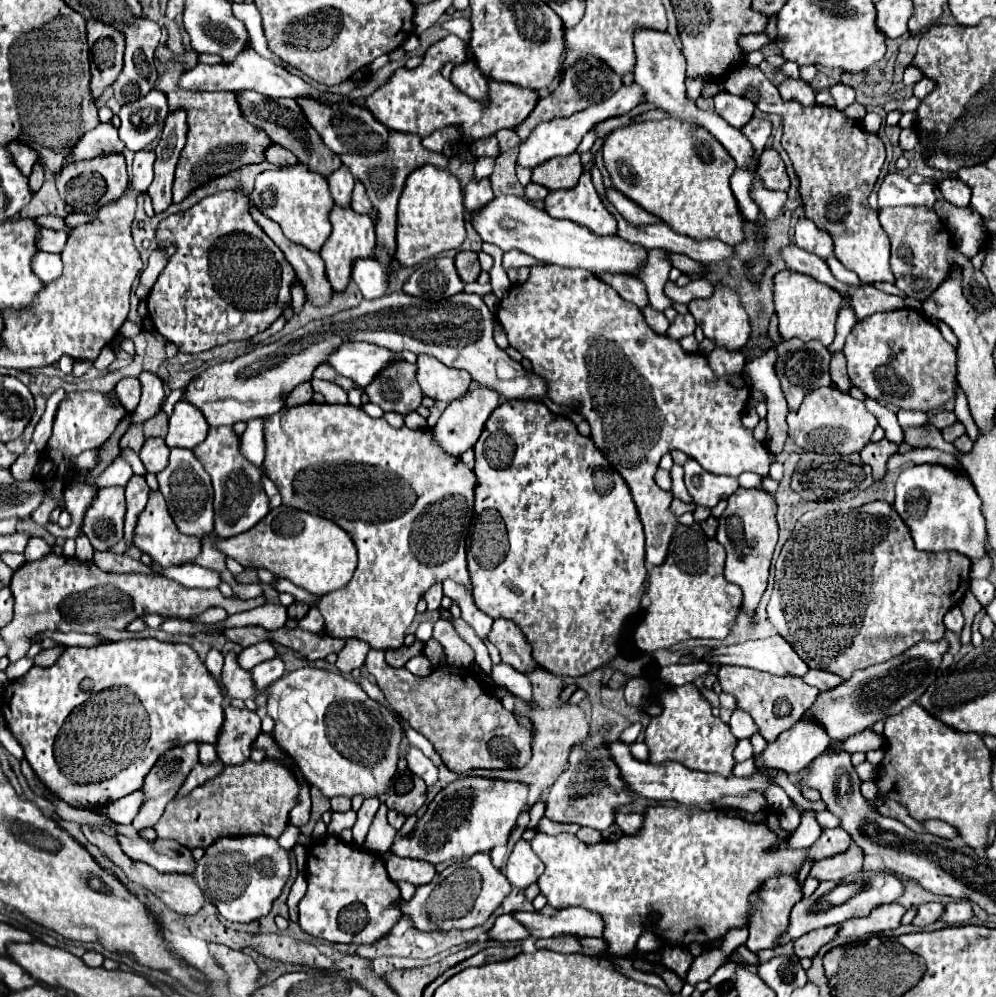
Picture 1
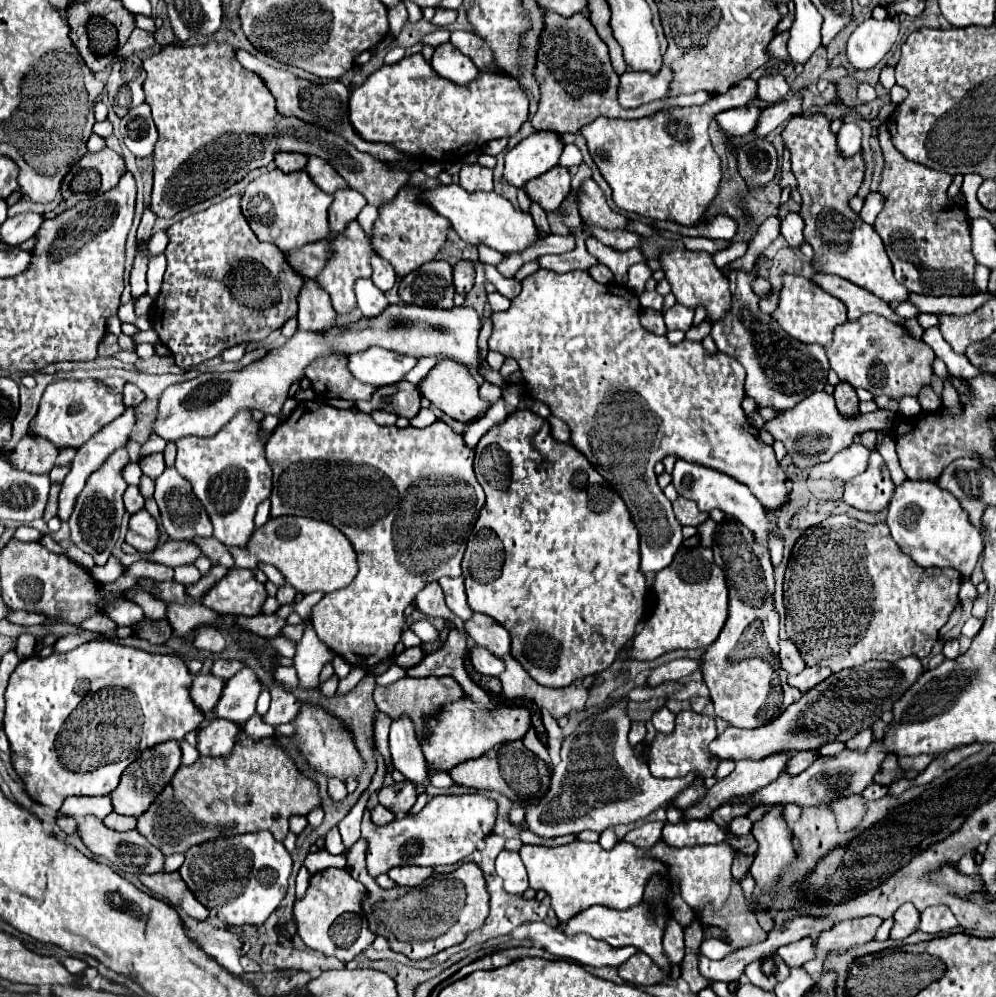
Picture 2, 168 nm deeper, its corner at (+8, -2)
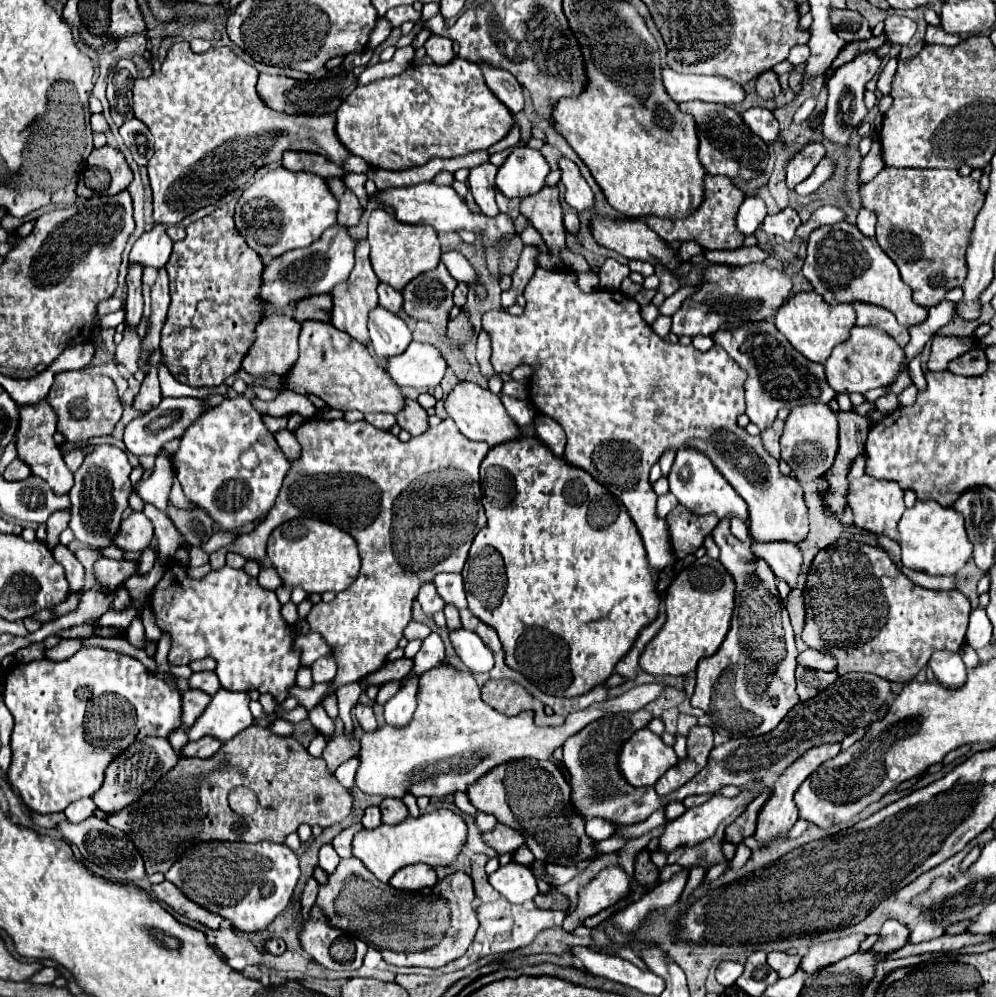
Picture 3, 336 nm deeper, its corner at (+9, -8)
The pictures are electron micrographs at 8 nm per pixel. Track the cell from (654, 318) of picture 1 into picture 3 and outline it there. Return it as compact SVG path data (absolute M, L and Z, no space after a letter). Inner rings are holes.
M661 315L661 317L657 317L657 319L655 319L655 323L653 323L651 327L653 327L653 331L655 331L659 337L663 337L663 339L665 339L665 337L669 335L671 317L663 317L663 315Z

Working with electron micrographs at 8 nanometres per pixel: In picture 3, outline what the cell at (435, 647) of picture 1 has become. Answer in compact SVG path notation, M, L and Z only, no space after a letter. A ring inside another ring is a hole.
M403 657L397 661L387 661L379 671L371 673L363 681L365 681L365 685L383 685L387 681L399 681L411 673L413 673L413 661Z

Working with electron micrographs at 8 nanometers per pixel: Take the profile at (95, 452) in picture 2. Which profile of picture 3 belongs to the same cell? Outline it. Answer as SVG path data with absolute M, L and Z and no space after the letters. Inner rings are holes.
M69 509L51 513L51 517L47 519L47 545L49 545L49 549L53 549L59 543L57 537L59 537L59 533L63 529L69 527L69 519L71 519L71 511Z

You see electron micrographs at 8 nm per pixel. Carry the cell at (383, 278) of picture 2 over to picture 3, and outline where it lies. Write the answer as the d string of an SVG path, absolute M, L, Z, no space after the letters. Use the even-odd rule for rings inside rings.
M379 283L377 293L379 293L379 305L383 305L385 309L391 309L393 313L397 313L401 309L403 297L401 297L401 293L397 289L393 289L387 283Z

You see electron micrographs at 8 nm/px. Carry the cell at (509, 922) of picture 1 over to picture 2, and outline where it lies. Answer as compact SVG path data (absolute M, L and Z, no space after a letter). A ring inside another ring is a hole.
M526 923L524 931L528 931L528 939L536 945L544 947L558 959L568 959L580 965L590 967L620 967L634 955L636 947L608 947L608 943L600 943L590 935L564 935L556 927L540 923Z

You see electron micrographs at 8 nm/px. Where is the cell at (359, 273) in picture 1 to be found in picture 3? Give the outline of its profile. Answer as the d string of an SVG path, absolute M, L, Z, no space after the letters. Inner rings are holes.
M381 305L369 311L367 325L369 325L369 339L379 357L399 355L411 343L411 331L405 325L405 321Z

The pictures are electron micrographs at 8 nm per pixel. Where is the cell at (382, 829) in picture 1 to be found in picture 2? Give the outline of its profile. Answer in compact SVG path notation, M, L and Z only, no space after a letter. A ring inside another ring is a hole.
M358 839L346 853L346 869L356 881L364 883L368 891L368 899L364 899L368 907L364 907L364 911L368 917L370 931L374 935L386 937L390 949L406 955L408 959L422 961L452 945L462 943L466 935L474 929L480 929L488 917L488 891L484 875L476 863L464 863L442 879L430 877L418 887L396 885L392 889L382 889L376 879L370 877L366 871L366 841ZM396 903L400 903L404 919L400 919L400 927L388 927L388 923L380 919L380 911L384 911L384 915L392 915L392 911L396 911Z

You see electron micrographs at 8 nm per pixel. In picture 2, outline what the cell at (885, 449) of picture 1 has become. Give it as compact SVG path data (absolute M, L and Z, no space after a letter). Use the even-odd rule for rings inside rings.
M872 451L868 469L844 483L844 503L868 513L880 513L892 499L894 483L878 451Z

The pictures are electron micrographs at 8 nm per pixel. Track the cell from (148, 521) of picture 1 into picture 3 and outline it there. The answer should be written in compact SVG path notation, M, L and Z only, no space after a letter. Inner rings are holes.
M131 513L119 529L115 545L123 551L143 551L153 541L153 523L143 513Z

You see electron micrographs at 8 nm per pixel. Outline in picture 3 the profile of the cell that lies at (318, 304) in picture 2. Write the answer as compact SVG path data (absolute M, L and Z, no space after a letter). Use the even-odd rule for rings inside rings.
M303 321L301 323L301 333L299 333L299 359L295 363L295 367L291 369L291 373L287 375L287 385L289 389L307 395L313 393L317 397L321 397L329 407L333 409L341 409L341 411L351 411L351 409L359 409L361 413L397 413L399 409L403 409L403 395L399 391L399 387L387 377L387 373L383 373L383 367L369 355L367 347L359 341L355 341L353 337L349 337L347 333L335 329L331 323L323 323L323 321Z

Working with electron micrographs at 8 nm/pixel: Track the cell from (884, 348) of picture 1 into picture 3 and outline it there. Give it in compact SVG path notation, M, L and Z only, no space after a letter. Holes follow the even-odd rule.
M855 325L851 329L849 339L839 343L833 349L831 357L825 363L825 375L827 375L827 383L835 391L867 393L869 389L885 387L889 383L893 383L899 377L903 365L905 365L905 351L887 333L883 333L875 327ZM853 371L857 371L857 377L853 377Z

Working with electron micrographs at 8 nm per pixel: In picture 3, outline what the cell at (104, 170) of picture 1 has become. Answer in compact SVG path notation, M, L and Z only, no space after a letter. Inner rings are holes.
M103 145L89 155L83 181L89 189L101 195L115 195L133 181L133 173L119 149Z

